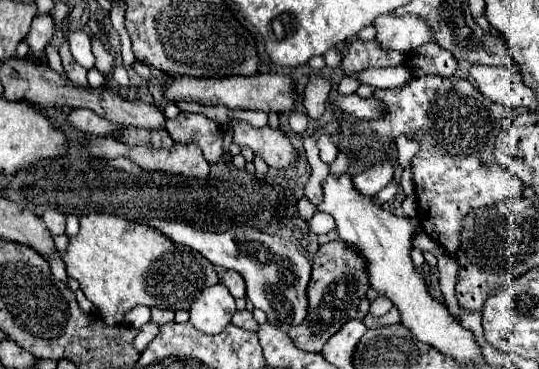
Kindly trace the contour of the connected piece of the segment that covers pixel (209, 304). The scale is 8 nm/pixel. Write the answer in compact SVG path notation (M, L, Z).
M215 284L193 302L189 308L189 322L205 332L205 334L219 334L235 314L235 298L229 294L229 290L223 284Z

